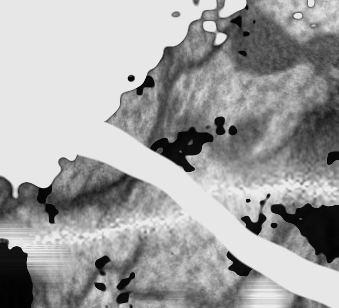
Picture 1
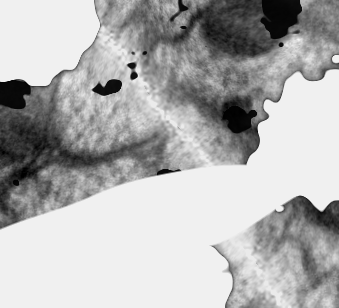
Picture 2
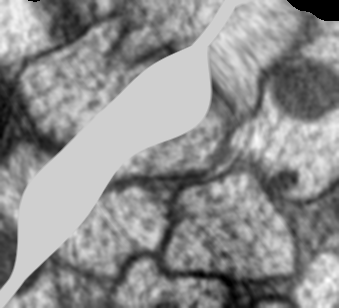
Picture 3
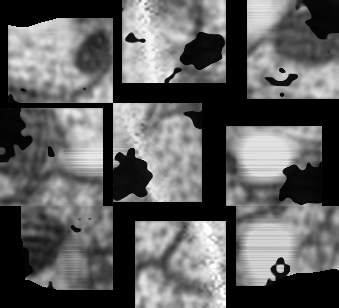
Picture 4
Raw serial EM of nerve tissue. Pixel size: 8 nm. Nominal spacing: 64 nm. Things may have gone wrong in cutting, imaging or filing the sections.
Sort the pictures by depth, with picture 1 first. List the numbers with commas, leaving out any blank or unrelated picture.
1, 2, 3, 4

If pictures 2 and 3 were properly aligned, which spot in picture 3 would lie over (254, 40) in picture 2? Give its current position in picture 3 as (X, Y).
(309, 106)

